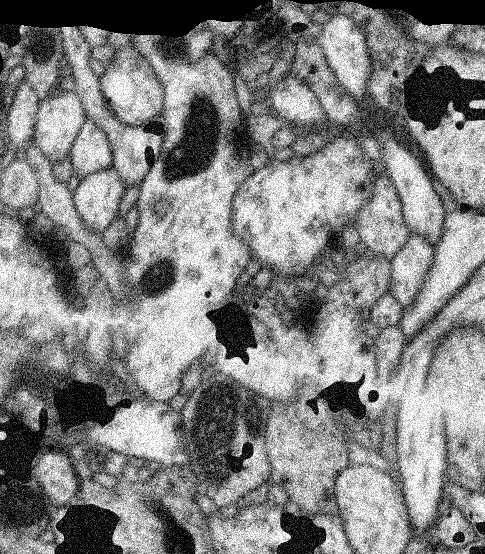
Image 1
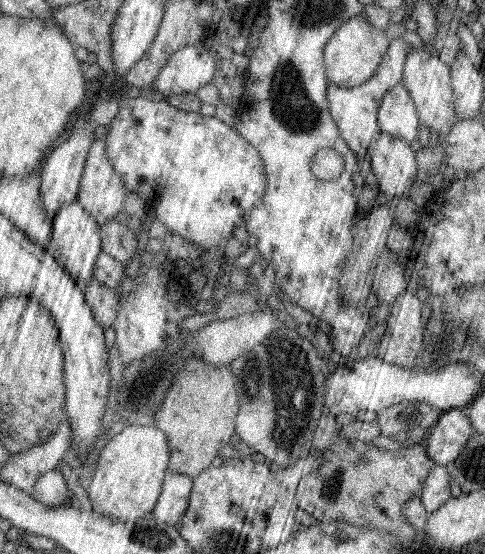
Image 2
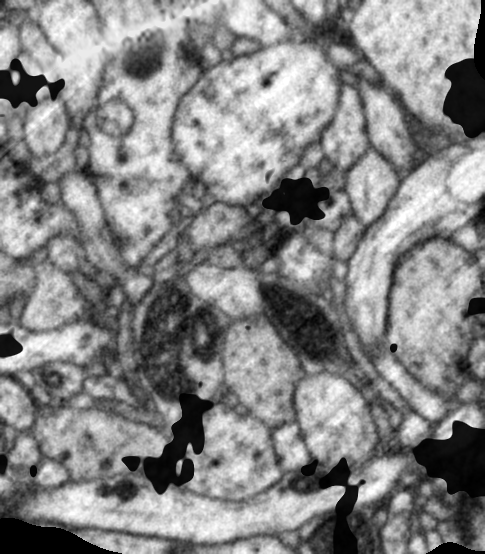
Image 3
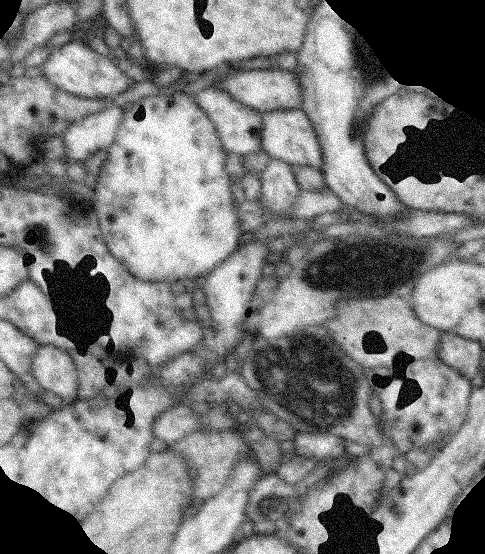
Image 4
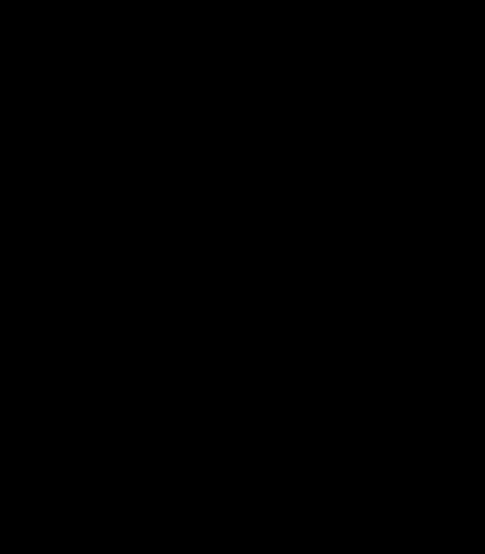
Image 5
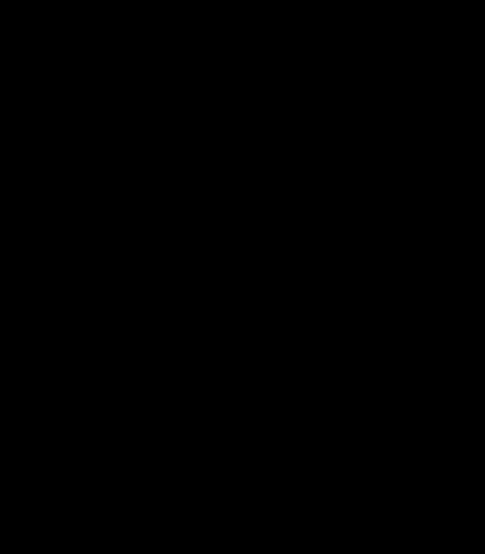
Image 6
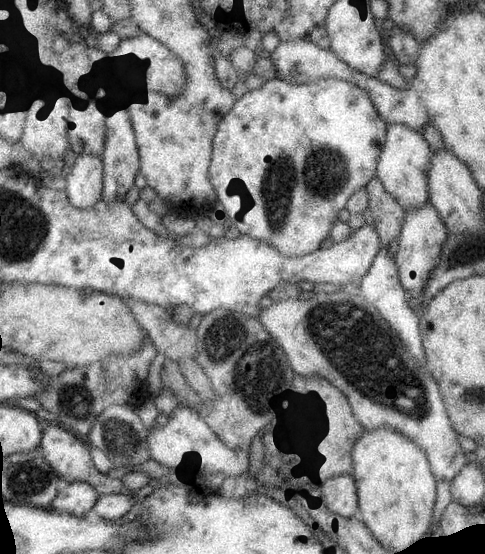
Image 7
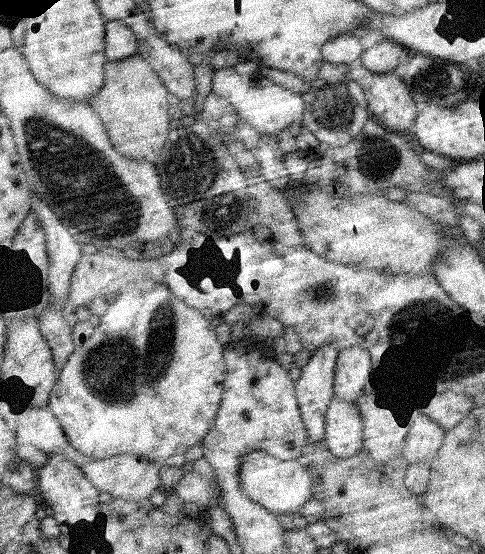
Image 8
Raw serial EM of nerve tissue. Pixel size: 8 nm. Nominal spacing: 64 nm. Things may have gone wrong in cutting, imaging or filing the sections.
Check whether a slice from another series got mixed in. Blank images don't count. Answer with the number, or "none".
none

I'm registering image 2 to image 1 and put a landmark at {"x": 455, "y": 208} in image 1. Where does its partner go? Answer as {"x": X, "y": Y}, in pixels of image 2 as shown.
{"x": 34, "y": 168}

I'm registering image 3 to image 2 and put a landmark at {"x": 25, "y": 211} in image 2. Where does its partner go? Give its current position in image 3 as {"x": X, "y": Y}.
{"x": 417, "y": 147}

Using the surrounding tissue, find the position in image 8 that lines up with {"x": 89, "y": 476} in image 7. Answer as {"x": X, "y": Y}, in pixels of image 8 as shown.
{"x": 370, "y": 82}

